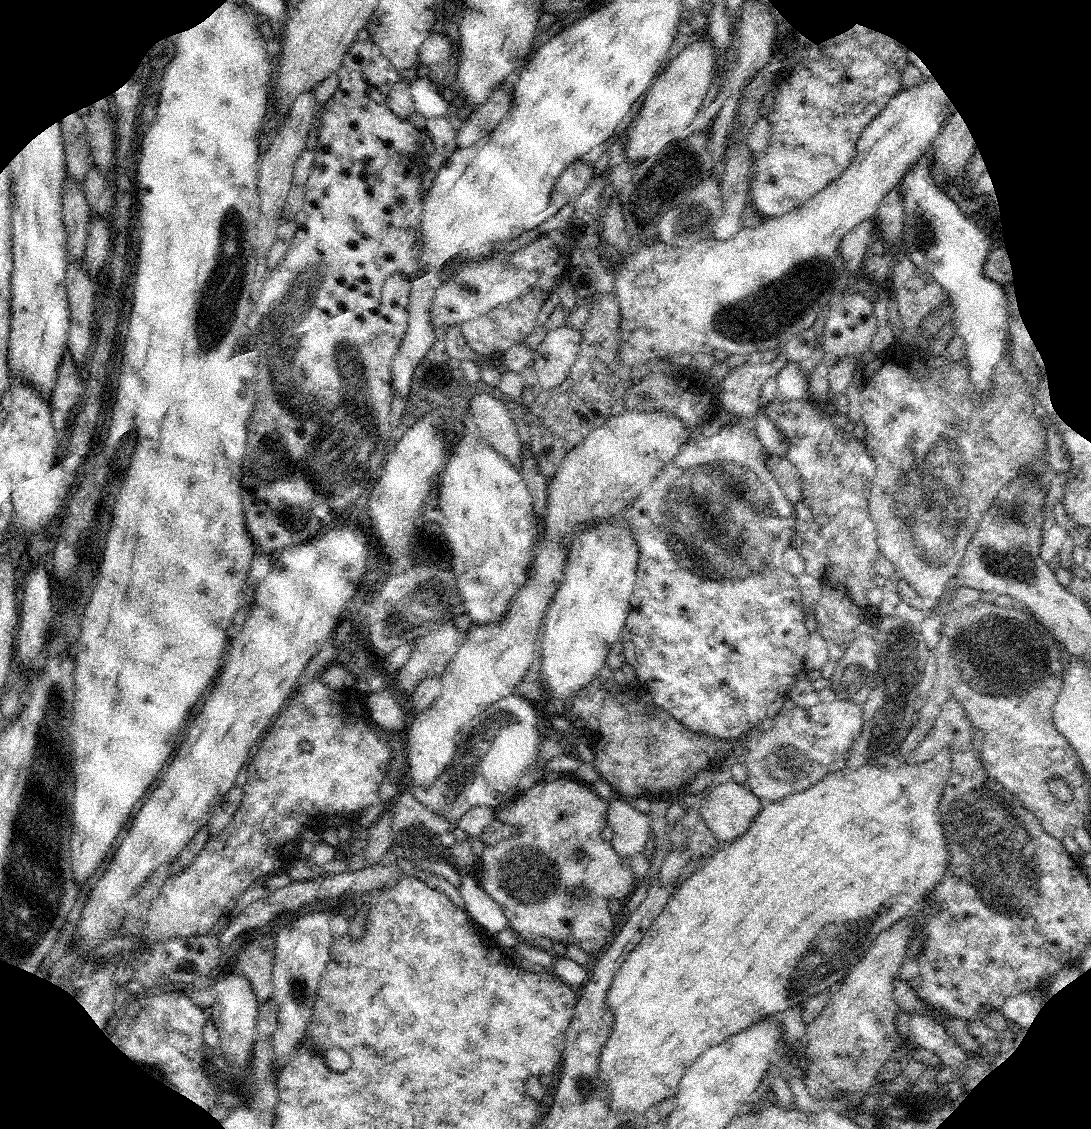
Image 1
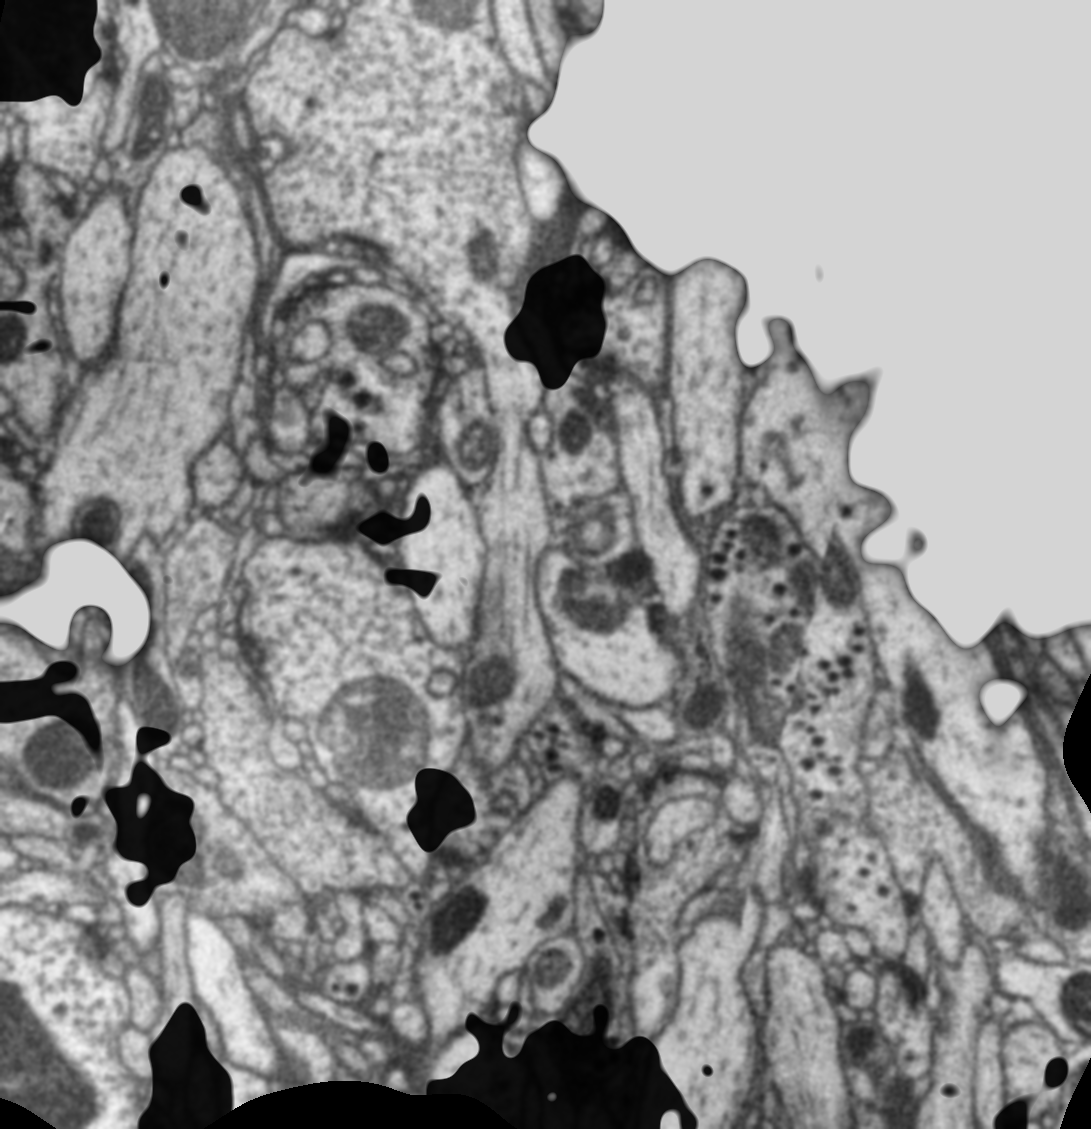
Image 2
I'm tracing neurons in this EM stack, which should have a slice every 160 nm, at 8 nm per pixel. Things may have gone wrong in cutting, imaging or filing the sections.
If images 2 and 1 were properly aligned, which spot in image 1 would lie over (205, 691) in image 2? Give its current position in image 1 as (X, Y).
(853, 641)

